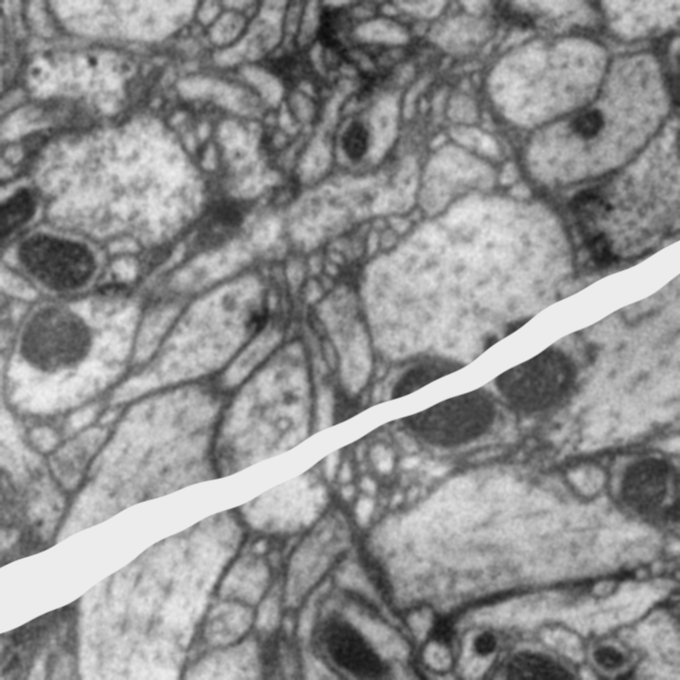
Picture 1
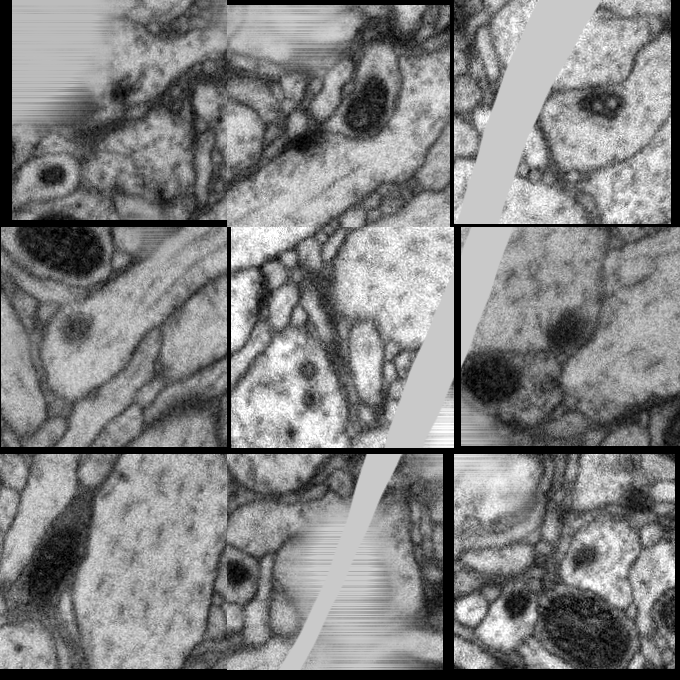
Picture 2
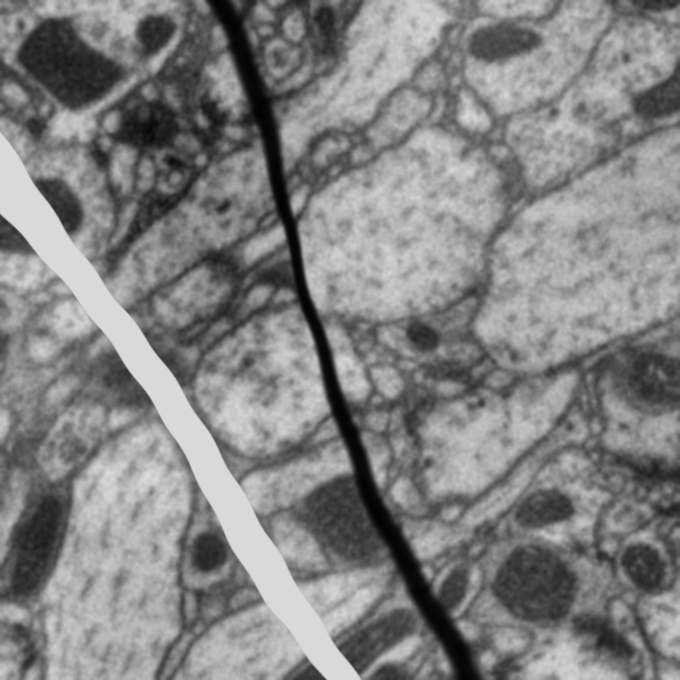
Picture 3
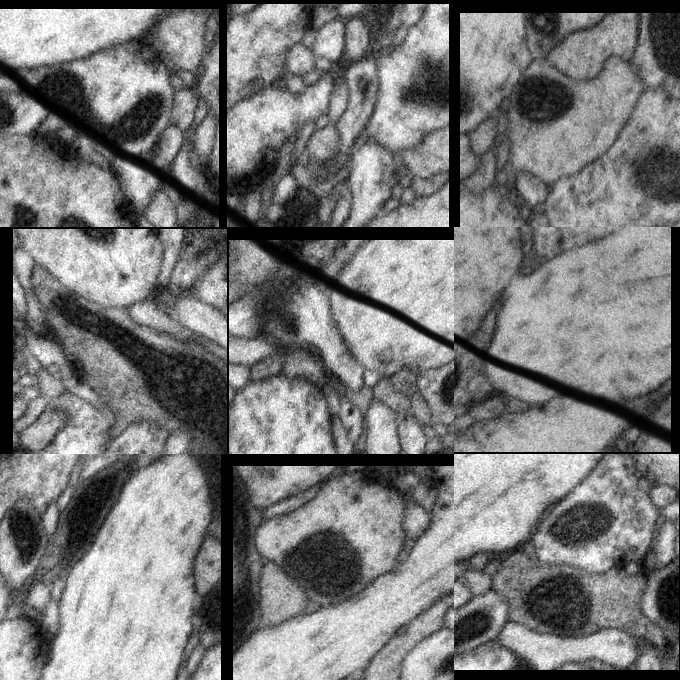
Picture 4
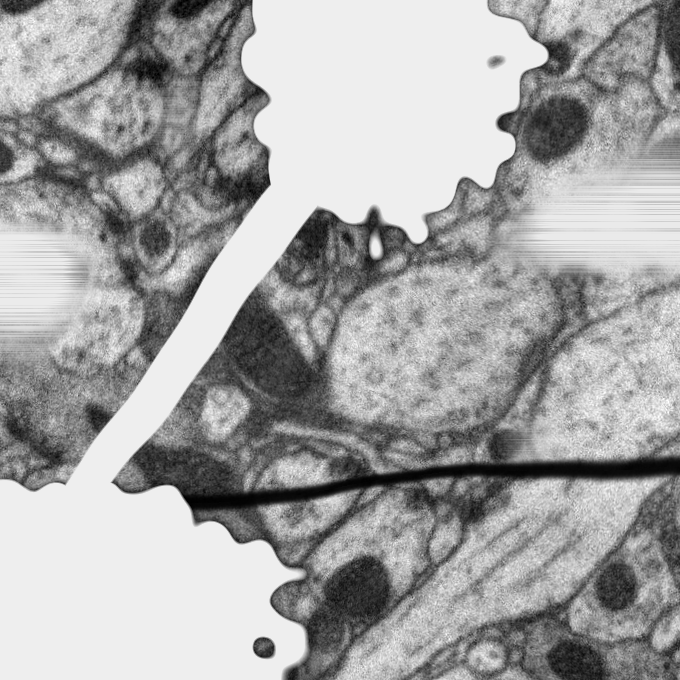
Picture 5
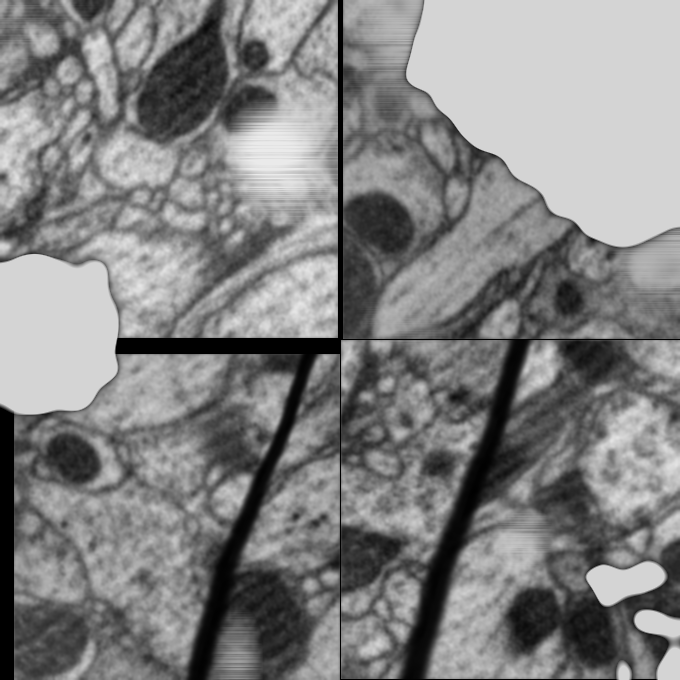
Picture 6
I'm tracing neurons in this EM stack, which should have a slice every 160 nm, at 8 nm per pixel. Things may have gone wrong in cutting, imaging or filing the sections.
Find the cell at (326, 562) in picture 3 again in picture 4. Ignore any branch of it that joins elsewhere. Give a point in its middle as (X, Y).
(280, 598)

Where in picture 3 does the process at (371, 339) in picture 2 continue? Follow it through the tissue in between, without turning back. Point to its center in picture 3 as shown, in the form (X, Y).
(349, 372)

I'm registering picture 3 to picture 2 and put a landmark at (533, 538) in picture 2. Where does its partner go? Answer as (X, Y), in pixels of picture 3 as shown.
(492, 485)

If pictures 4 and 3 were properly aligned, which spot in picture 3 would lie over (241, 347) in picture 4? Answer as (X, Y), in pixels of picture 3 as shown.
(200, 307)

